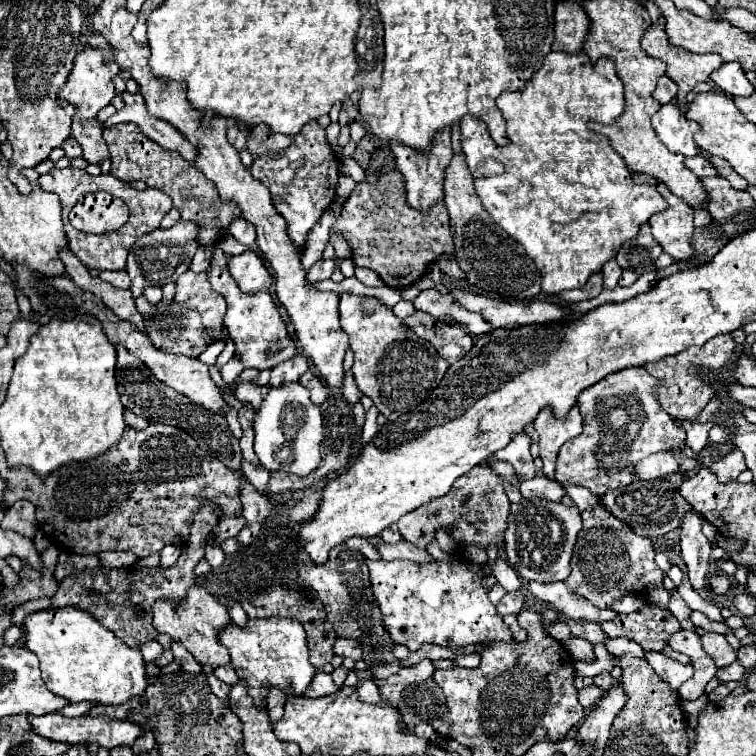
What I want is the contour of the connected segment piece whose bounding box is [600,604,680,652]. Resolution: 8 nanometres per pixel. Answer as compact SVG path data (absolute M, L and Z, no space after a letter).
M644 604L632 614L620 614L610 622L600 622L606 636L624 636L642 646L642 650L660 652L672 632L680 630L680 622L668 608Z

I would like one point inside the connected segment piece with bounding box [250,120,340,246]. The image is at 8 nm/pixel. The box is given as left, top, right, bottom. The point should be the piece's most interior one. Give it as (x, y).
(302, 180)

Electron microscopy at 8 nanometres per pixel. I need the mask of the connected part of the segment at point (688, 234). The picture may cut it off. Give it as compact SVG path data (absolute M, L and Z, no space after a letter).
M632 172L634 182L638 184L652 184L656 190L664 196L668 202L668 208L648 220L652 228L652 236L658 240L658 244L664 248L666 254L670 254L674 260L686 260L692 256L692 208L684 204L678 196L674 196L664 184L656 184L652 176L644 176L638 172Z

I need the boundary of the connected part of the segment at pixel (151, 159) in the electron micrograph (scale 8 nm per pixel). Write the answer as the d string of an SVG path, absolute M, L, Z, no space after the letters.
M132 122L116 124L104 130L104 140L110 148L110 160L112 160L110 174L114 174L118 180L124 182L144 180L148 188L158 188L166 192L172 198L174 206L180 210L184 220L200 224L198 242L202 246L216 246L220 238L226 234L230 222L240 216L236 204L222 202L220 194L216 192L216 186L212 186L212 182L200 170L196 170L190 162L186 162L178 152L168 152L160 148L160 144L148 140L136 124Z

